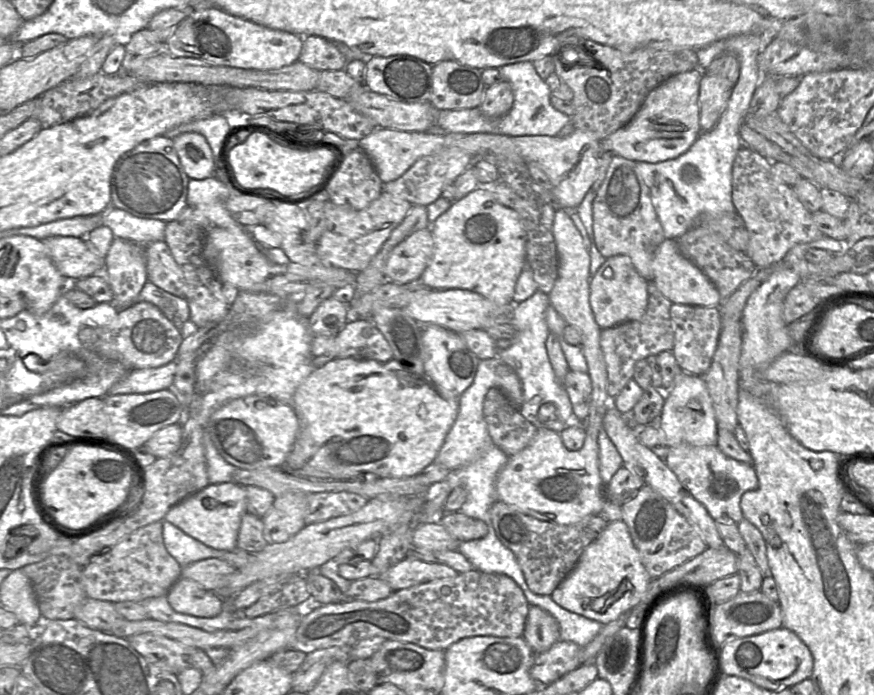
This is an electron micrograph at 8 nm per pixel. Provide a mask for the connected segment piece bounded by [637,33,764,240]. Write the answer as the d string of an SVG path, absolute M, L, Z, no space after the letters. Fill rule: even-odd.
M749 33L695 50L698 69L702 71L722 54L732 54L738 59L740 74L732 88L726 110L716 126L708 132L701 132L691 148L679 157L658 163L637 162L638 171L650 190L652 204L666 238L676 240L685 234L701 213L723 215L736 211L732 201L732 168L738 151L744 146L740 129L762 78L758 56L763 47L763 38L758 34Z

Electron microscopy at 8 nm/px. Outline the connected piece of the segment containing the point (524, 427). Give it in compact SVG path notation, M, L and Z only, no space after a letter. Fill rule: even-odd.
M499 387L488 390L483 401L483 417L493 444L508 457L524 449L538 430Z

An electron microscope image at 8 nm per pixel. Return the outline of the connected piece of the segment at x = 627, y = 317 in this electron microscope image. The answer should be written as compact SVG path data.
M626 255L607 258L590 280L589 303L601 329L642 318L648 304L648 281L638 274Z

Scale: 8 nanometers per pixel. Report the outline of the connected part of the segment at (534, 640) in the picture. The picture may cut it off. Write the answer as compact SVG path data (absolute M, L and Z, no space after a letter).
M530 606L523 638L534 653L545 652L560 640L558 622L542 608Z

